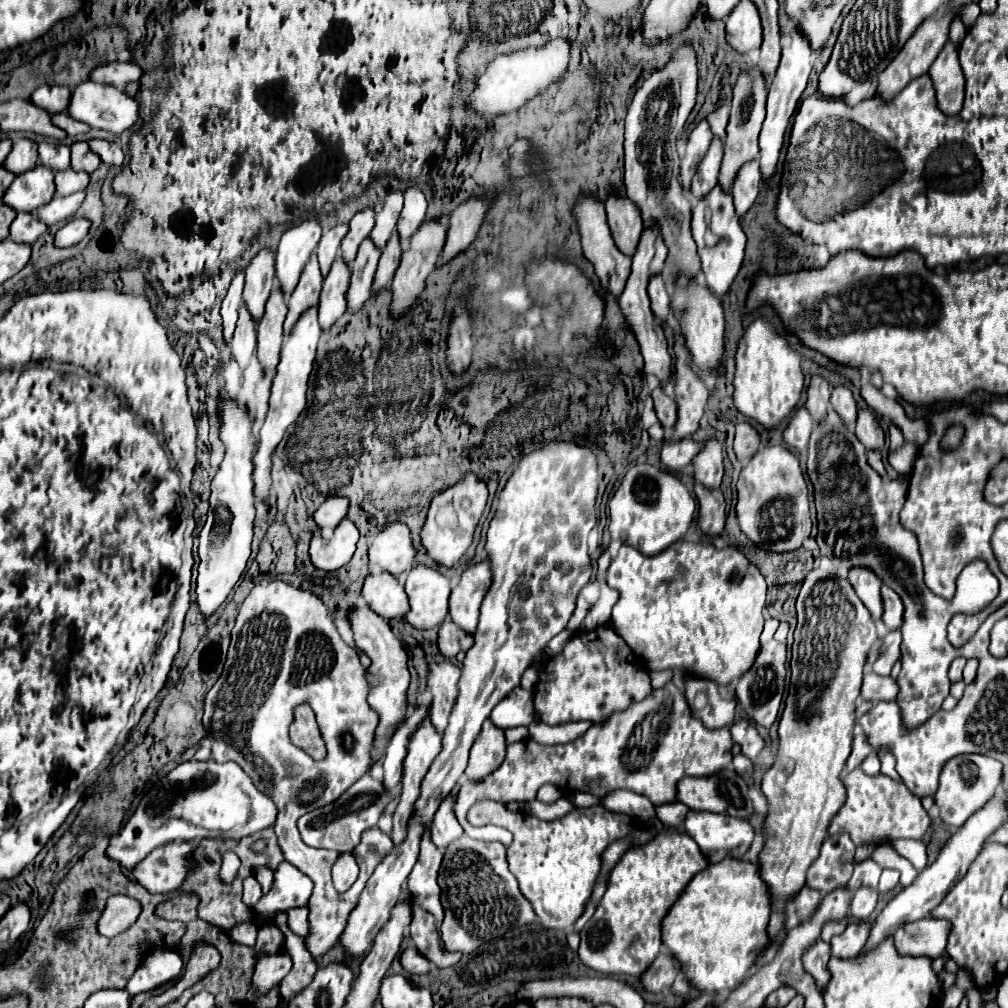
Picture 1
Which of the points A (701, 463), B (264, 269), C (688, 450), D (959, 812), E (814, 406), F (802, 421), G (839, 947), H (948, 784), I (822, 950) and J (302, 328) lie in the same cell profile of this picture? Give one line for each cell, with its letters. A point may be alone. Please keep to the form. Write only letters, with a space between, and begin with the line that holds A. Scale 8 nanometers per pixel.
A
B
C
D H
E
F
G
I
J

